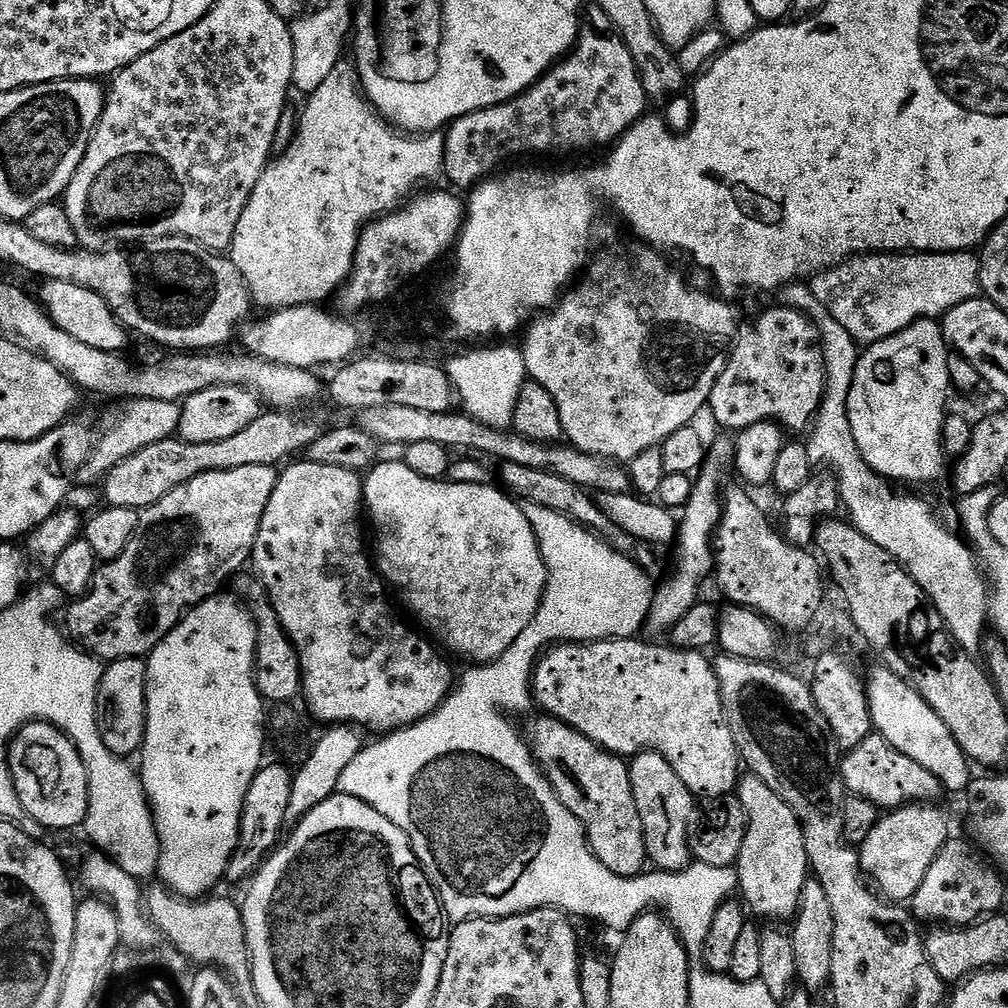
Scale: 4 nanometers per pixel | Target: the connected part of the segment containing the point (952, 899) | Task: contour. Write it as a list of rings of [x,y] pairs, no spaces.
[[[950,838],[944,843],[930,870],[926,870],[922,886],[912,895],[910,911],[921,925],[971,926],[985,914],[996,914],[1003,909],[1000,907],[1004,904],[1005,877],[975,843],[965,840]]]

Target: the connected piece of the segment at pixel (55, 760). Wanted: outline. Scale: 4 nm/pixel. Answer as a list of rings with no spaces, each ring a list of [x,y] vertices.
[[[46,720],[24,725],[8,745],[12,786],[22,802],[24,815],[51,830],[79,829],[88,817],[88,775],[80,748]]]

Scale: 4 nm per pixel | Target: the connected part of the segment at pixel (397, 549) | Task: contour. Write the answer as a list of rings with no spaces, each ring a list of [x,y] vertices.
[[[399,459],[392,460],[389,464],[377,463],[363,477],[363,482],[366,512],[367,515],[368,512],[372,515],[372,524],[377,528],[374,563],[381,577],[391,587],[393,584],[394,587],[401,588],[404,591],[404,596],[408,599],[409,610],[429,628],[427,631],[449,653],[452,651],[456,656],[465,656],[466,659],[472,660],[468,662],[487,662],[496,660],[502,654],[506,654],[506,650],[510,650],[510,646],[514,646],[518,634],[522,634],[522,630],[526,630],[526,626],[530,626],[530,622],[540,605],[540,600],[544,597],[544,587],[548,581],[548,567],[544,565],[544,559],[540,553],[540,543],[536,540],[536,535],[526,518],[523,507],[507,491],[501,490],[499,487],[496,487],[497,489],[491,488],[487,482],[454,484],[448,478],[442,480],[422,478],[422,474],[414,474],[414,470],[410,470],[410,466],[406,466]]]

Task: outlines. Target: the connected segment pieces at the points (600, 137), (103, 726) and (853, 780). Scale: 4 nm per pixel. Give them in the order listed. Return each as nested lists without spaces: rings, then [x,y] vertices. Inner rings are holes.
[[[595,6],[589,7],[586,12],[586,26],[580,29],[580,38],[576,41],[576,47],[559,62],[553,64],[521,96],[507,100],[504,104],[495,104],[471,112],[448,125],[444,136],[444,176],[453,184],[451,185],[453,189],[471,190],[477,184],[489,179],[499,169],[496,168],[499,164],[504,164],[515,156],[584,152],[595,144],[611,146],[642,119],[647,104],[650,104],[650,98],[644,93],[630,50],[626,50],[626,46],[616,35],[603,10]]]
[[[131,656],[125,660],[113,660],[107,665],[100,679],[100,689],[96,699],[96,717],[102,742],[116,756],[132,758],[144,747],[144,722],[148,718],[148,669],[143,659]]]
[[[878,734],[870,735],[862,746],[847,753],[840,761],[840,779],[851,795],[861,796],[877,810],[895,810],[917,802],[936,802],[942,793],[942,783],[926,766],[918,766],[914,758],[906,758],[890,742]]]

